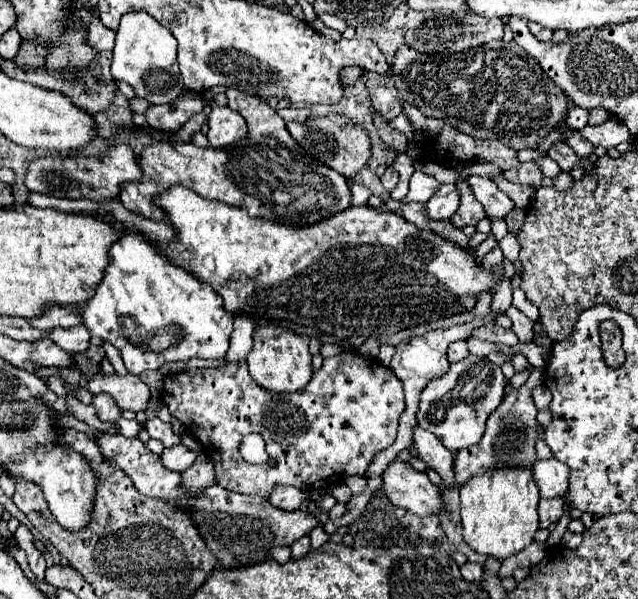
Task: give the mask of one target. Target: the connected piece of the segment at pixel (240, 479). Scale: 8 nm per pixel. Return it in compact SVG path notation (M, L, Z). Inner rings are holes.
M350 351L324 359L322 367L312 373L310 383L296 393L272 393L258 387L248 375L246 361L234 361L218 369L196 369L164 377L164 403L214 461L216 483L220 487L240 495L256 493L262 499L268 499L276 485L292 485L308 493L340 485L350 475L364 475L374 455L394 443L398 419L404 411L402 383L398 383L396 375L388 367L382 367L382 363ZM250 433L260 433L264 437L268 453L266 463L252 465L242 459L240 443L242 437Z

